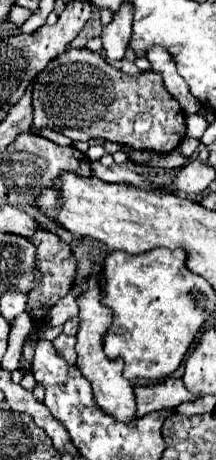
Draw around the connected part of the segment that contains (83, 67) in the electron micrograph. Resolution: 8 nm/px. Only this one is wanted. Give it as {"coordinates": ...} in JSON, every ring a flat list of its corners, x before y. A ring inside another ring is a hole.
{"coordinates":[[86,48,66,50,36,76,36,84,32,86,32,106,32,126,36,130,56,130,74,142,102,138,136,150,168,154,186,134,186,114,166,92,160,74,122,74,100,54]]}

